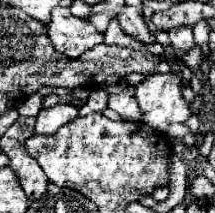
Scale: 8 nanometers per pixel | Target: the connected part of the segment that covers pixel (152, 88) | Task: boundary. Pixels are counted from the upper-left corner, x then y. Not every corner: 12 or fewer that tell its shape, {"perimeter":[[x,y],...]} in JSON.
{"perimeter":[[175,73],[135,85],[141,121],[159,131],[191,115]]}

